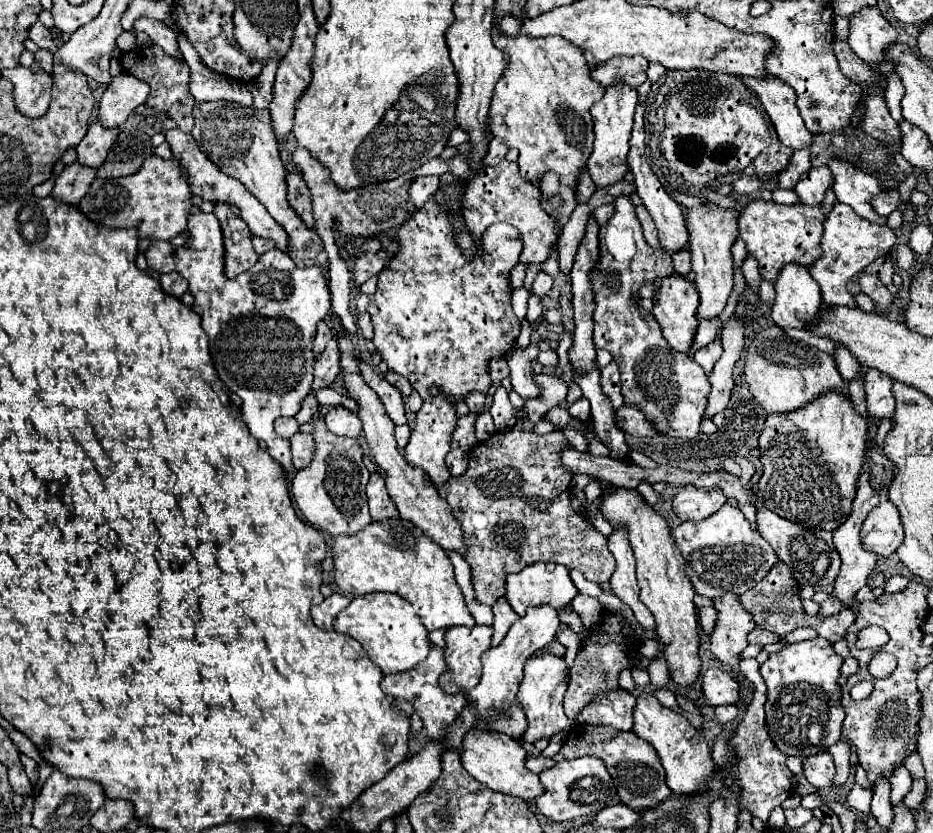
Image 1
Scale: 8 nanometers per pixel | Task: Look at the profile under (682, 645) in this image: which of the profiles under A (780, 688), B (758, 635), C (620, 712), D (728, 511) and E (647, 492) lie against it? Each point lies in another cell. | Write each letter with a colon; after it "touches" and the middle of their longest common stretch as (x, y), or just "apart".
A: apart
B: apart
C: apart
D: touches (684, 561)
E: touches (644, 498)

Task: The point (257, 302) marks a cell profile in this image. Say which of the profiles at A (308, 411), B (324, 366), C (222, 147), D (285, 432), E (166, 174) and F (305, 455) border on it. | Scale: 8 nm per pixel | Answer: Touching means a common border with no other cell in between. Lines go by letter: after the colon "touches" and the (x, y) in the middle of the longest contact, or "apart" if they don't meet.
A: touches (302, 401)
B: touches (313, 372)
C: touches (304, 267)
D: touches (275, 427)
E: touches (162, 239)
F: touches (290, 456)

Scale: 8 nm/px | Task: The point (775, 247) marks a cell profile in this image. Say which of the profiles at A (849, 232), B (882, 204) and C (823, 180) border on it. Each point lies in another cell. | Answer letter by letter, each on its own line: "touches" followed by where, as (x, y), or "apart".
A: touches (820, 242)
B: apart
C: touches (808, 206)

